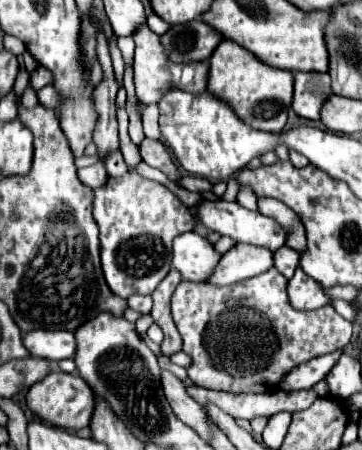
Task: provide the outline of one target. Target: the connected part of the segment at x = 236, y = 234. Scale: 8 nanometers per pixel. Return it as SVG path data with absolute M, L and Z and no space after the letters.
M203 198L197 204L197 218L203 222L205 228L209 228L209 230L213 230L213 232L217 232L221 236L229 236L237 244L251 244L251 246L267 248L271 252L279 250L285 244L285 230L273 218L267 218L261 212L251 212L251 210L243 208L239 202Z

